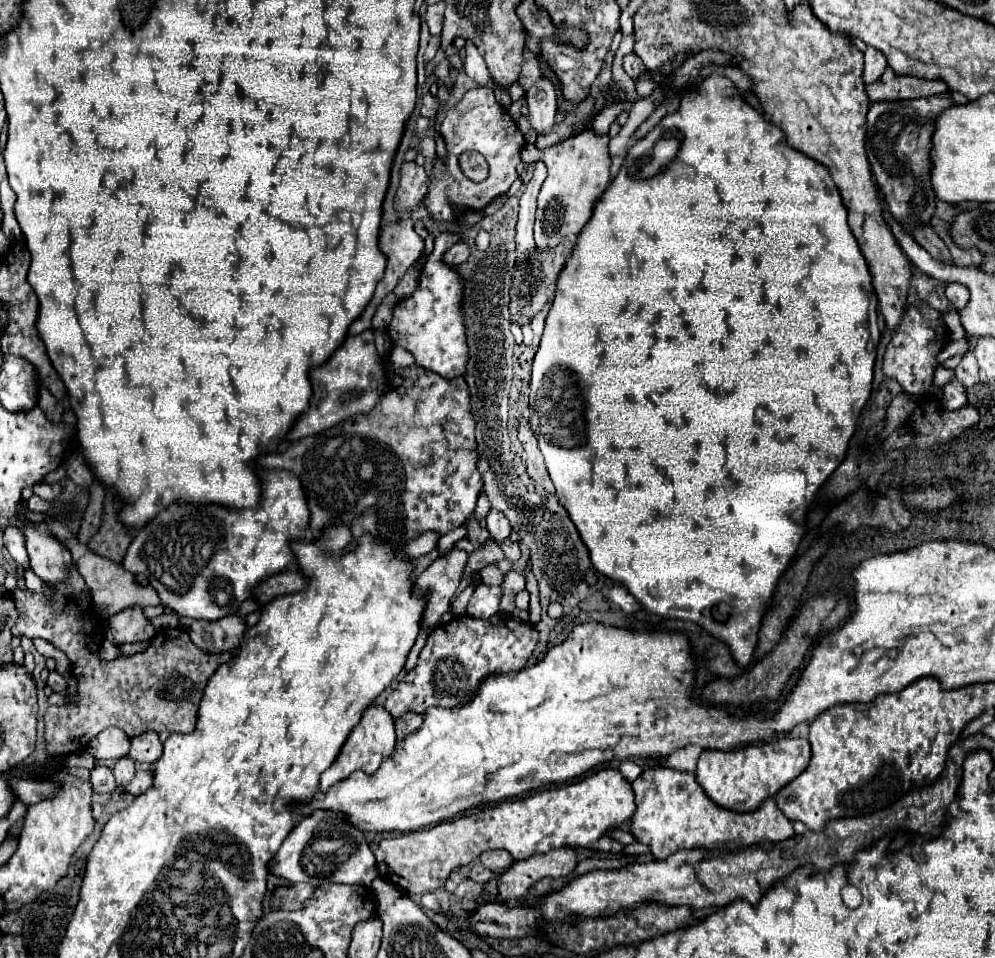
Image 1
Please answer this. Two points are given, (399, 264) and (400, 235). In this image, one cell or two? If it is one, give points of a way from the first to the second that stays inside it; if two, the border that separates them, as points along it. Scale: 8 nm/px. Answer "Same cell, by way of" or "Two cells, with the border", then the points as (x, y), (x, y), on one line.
Same cell, by way of (395, 251)

